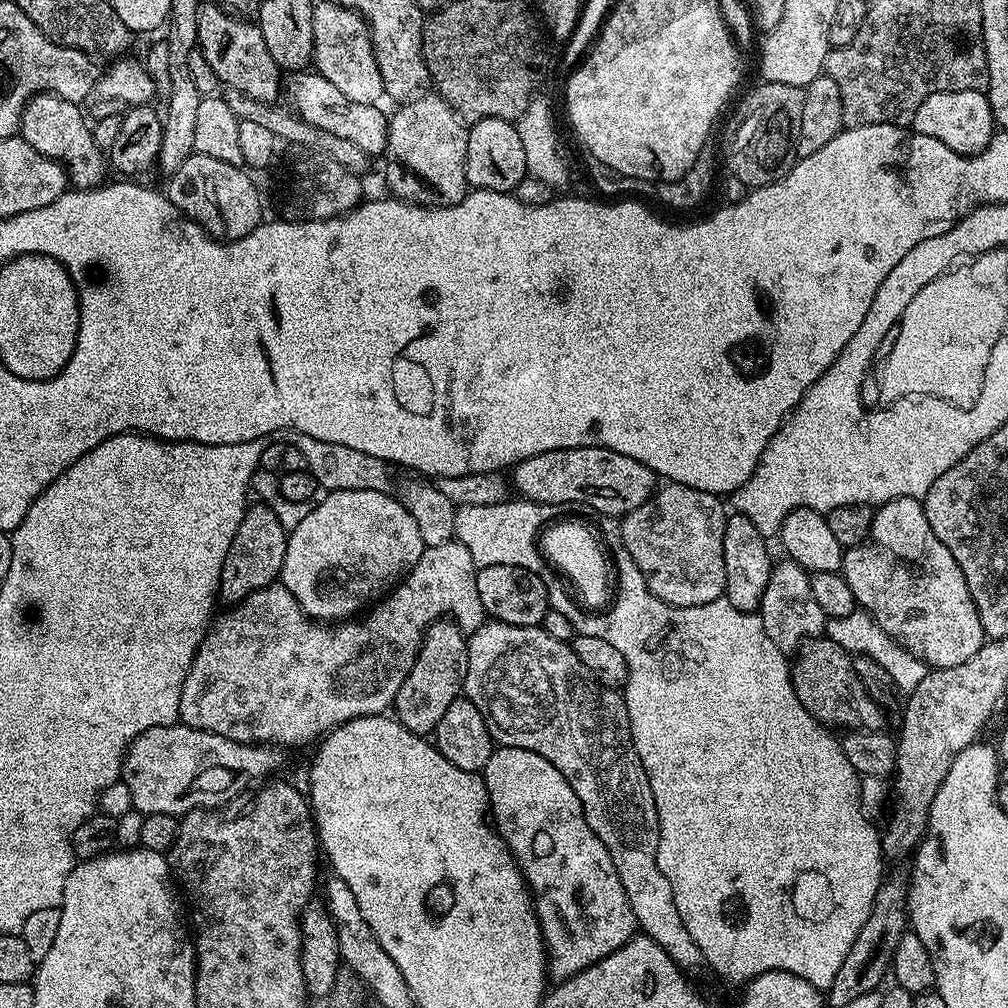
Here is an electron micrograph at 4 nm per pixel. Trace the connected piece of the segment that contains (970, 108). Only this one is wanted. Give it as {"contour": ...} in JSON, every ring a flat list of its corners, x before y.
{"contour":[[974,90,930,94,930,98,926,98,918,106,910,128,923,136,938,138,942,146,950,146,950,150,966,157,984,151,994,135,994,121,988,97,984,92]]}

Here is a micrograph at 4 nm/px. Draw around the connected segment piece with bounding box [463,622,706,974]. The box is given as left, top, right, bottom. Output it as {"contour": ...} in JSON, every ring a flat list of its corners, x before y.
{"contour":[[499,622,481,624,475,632,467,637,468,673,463,695,470,702,474,702,474,706,478,706,478,710,484,715,488,733,497,745,505,748,525,748,534,750,534,754,542,754,542,758,546,758,546,762,553,764,562,774,562,778,566,778,566,782,570,782,570,790,574,790,574,794,578,794,578,802,582,806,590,830,594,830,594,834,598,834,602,846,606,846,606,854,610,854,610,862,614,862,614,870,618,870,618,878,622,878,622,890,626,890,626,898,630,898,630,910,634,910,637,929,654,942,658,942,658,946,662,946,662,950,666,950,666,954,685,974,693,974,692,972,698,971,700,967,705,967,706,961,702,950,698,950,698,942,694,942,694,938,690,938,690,933,686,931,686,925,682,923,682,918,678,914,678,906,674,906,674,890,670,890,670,882,666,882,666,874,662,874,662,870,658,870,658,834,660,833,658,814,654,806,654,794,650,790,650,782,646,778,646,770,638,758,638,750,634,750,634,742,630,734,630,718,626,714,623,695,615,688,607,688,604,684,598,683,590,674,590,670,586,670,586,666,582,666,582,658,578,658,578,654,574,654,571,643,567,639,564,641,559,640,556,636,551,636,546,629,547,627,544,626,531,628,530,626,514,626]]}

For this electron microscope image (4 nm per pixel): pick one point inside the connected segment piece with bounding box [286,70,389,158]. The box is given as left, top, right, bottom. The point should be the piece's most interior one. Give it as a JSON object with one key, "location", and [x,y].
{"location":[315,100]}

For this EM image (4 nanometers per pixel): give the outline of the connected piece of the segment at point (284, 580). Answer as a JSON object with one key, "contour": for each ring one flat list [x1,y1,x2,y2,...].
{"contour":[[338,490,323,498,324,501,313,503,306,518,289,532,279,583,294,594,298,606,313,620,344,622,363,613,369,605,391,592,418,558,422,558,425,546,418,522,410,518,410,510,406,510,403,499,396,497,395,500,392,494,378,490]]}

